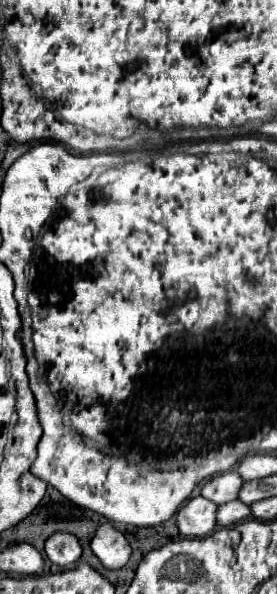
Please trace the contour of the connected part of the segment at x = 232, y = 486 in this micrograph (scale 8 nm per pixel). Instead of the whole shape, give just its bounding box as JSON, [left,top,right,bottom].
[202,472,242,504]

